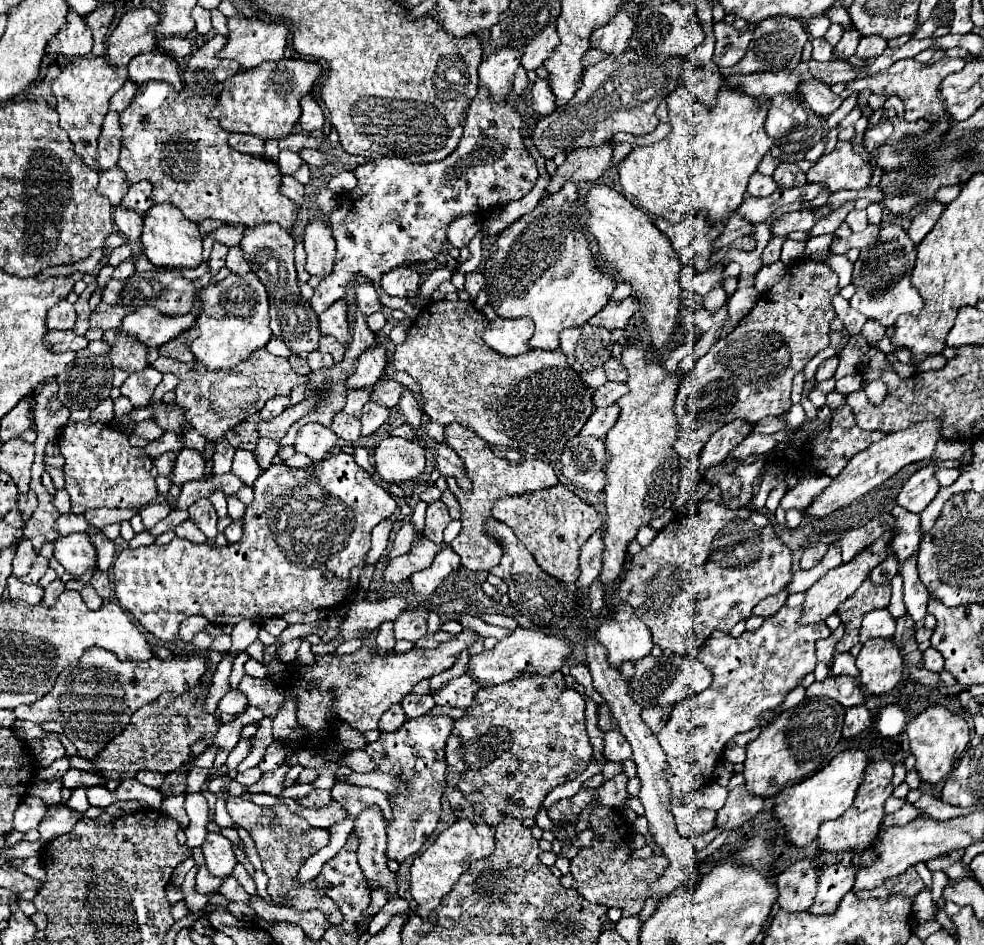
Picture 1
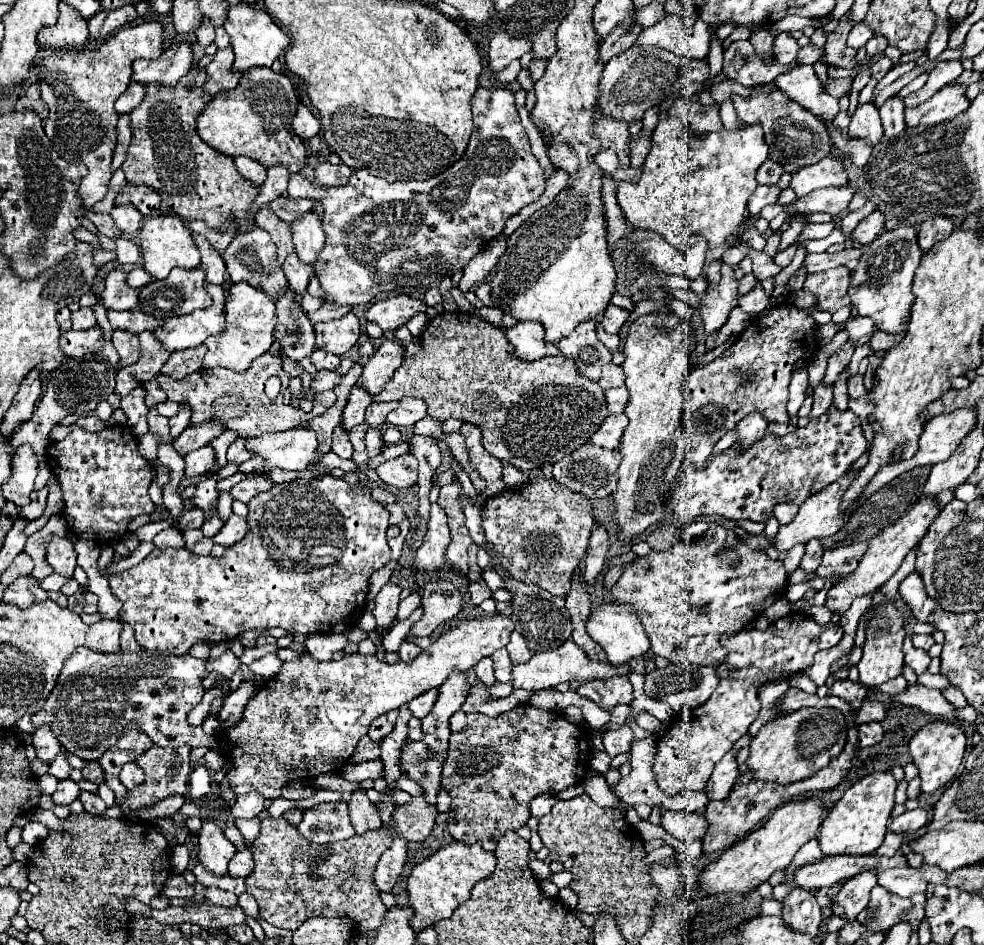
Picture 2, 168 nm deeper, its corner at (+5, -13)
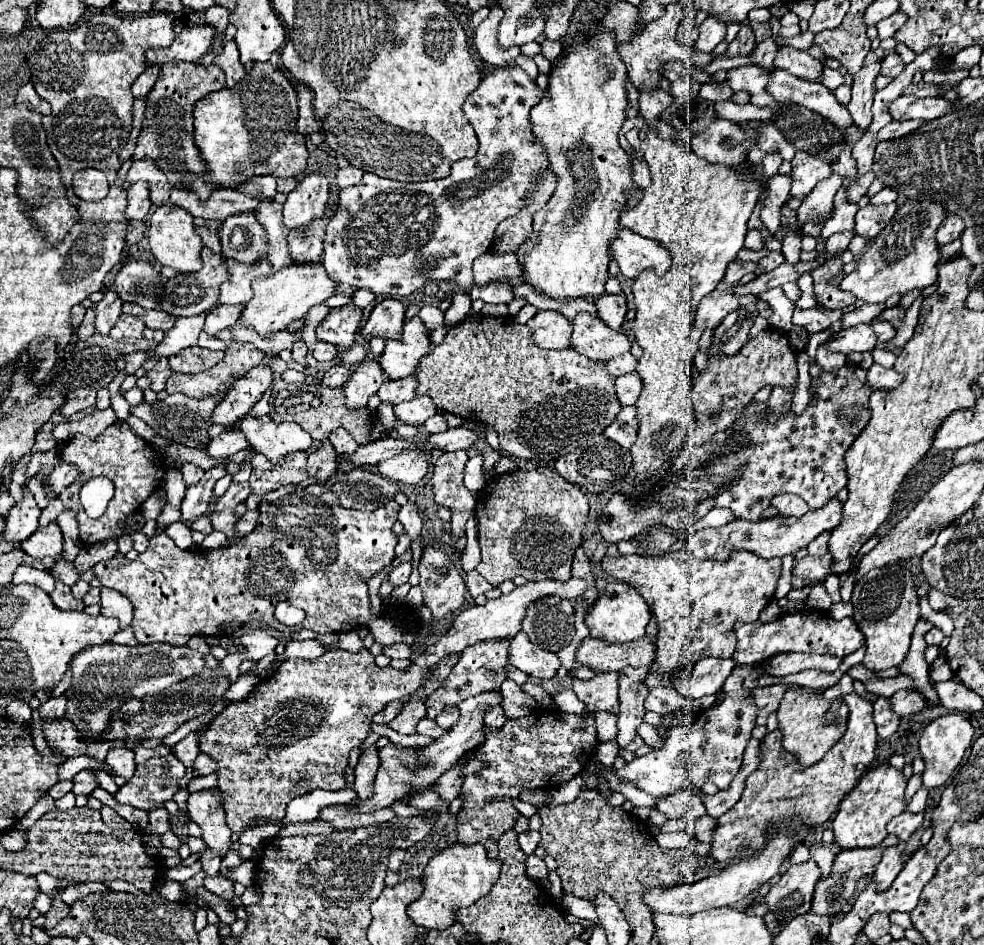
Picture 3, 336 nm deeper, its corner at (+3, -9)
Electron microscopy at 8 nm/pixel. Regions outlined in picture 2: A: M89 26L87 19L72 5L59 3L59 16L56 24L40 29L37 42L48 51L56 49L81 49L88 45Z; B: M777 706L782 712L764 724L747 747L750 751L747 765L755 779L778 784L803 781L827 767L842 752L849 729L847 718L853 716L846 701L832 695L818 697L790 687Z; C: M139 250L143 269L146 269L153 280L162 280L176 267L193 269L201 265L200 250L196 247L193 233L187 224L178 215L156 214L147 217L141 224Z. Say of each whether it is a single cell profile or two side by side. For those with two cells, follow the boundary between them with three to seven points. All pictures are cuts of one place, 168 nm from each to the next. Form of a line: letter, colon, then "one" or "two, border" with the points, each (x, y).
A: one
B: two, border (782, 711), (793, 711), (802, 707), (829, 706), (838, 708), (846, 718)
C: one

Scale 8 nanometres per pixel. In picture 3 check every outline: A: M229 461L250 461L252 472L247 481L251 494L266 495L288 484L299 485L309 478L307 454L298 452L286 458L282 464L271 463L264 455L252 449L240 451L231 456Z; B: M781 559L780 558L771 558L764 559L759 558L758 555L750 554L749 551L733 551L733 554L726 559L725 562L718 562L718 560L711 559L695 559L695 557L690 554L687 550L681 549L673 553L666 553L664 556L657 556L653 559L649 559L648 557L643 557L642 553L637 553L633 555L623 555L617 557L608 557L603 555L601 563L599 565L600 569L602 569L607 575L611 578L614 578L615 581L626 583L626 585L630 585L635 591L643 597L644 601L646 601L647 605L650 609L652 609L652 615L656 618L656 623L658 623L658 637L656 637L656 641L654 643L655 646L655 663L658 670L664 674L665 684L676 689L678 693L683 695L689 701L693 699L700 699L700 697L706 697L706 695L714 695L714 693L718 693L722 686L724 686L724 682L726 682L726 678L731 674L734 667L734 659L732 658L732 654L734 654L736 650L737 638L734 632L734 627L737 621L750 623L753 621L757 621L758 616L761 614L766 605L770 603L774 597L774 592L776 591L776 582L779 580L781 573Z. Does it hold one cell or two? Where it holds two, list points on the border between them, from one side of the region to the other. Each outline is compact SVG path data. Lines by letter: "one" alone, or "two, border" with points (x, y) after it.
A: one
B: two, border (731, 658), (704, 656), (687, 667), (678, 667), (665, 677)

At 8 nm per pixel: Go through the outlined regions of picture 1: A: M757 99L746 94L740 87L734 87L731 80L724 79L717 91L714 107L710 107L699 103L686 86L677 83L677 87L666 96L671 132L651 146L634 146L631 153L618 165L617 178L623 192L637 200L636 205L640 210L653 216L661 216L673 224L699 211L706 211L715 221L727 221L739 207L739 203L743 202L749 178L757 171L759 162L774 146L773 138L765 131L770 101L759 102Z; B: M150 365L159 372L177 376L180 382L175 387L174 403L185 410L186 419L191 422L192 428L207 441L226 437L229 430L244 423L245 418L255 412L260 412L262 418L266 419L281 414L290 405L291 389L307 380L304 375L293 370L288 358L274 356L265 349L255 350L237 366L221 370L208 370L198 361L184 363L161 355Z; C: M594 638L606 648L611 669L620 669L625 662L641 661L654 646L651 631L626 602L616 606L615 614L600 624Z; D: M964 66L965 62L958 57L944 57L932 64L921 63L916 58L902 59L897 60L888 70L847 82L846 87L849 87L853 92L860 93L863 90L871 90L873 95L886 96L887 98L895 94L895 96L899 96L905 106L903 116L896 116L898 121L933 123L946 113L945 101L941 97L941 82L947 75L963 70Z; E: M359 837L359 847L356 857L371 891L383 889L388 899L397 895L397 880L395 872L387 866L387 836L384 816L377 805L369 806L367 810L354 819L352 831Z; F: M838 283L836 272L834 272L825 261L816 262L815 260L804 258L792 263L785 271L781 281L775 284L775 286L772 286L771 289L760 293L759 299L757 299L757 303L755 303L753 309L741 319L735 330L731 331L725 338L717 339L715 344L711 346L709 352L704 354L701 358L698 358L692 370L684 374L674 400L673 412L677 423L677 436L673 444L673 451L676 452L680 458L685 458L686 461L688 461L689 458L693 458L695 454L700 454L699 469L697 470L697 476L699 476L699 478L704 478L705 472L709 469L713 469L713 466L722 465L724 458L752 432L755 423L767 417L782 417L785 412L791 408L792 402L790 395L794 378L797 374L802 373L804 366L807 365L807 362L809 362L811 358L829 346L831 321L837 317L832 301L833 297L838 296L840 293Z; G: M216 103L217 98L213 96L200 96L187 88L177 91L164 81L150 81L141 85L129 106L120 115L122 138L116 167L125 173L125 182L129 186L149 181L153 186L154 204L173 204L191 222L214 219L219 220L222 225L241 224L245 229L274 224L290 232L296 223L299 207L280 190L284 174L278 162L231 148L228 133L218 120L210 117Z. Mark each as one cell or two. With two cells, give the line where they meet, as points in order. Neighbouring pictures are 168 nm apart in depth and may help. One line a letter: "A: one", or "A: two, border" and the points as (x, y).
A: one
B: two, border (289, 396), (274, 394), (262, 406), (260, 411)
C: one
D: one
E: one
F: two, border (753, 424), (740, 420), (724, 423), (706, 439), (701, 446), (700, 453)
G: one

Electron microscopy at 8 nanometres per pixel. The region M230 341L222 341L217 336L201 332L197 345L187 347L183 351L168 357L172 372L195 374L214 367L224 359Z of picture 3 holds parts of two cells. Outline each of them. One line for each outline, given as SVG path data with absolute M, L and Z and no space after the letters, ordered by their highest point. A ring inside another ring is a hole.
M201 332L197 345L206 349L222 350L227 352L227 348L230 347L231 342L222 341L222 339L218 338L217 336L208 335L207 333Z
M199 345L187 347L183 351L168 357L169 367L172 372L195 374L214 367L224 359L222 350L206 349Z

